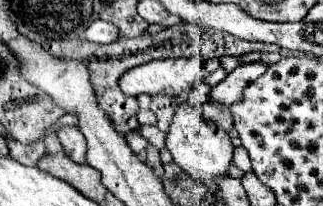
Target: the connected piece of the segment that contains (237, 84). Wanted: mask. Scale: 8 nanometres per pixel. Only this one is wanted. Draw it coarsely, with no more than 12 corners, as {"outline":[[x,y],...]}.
{"outline":[[264,61],[236,67],[210,91],[210,101],[230,107],[258,79]]}

